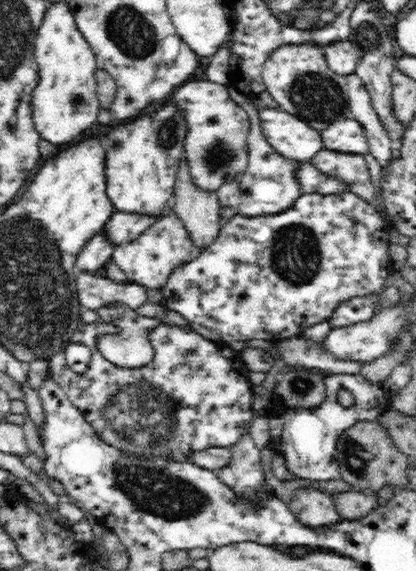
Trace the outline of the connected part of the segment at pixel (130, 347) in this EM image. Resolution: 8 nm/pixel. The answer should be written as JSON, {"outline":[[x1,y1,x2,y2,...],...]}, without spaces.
{"outline":[[121,303,98,308,97,313,98,319,116,325,116,327,120,328,120,331,116,334,102,333,102,335,98,335,96,341,93,342,94,347,96,347,96,350,104,356,104,359,110,361,110,363,128,369,144,367,145,365,152,363,155,351,149,340,148,334,149,330,154,329,156,325,160,325,160,323,163,322,168,325,172,323,174,325,190,325,188,320,172,310,167,311,163,319,150,318,138,315,136,310,130,309,130,307]]}

